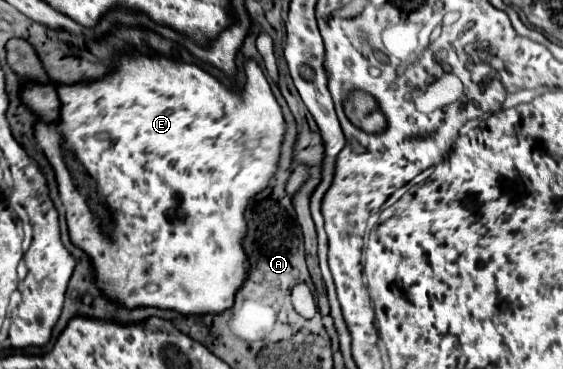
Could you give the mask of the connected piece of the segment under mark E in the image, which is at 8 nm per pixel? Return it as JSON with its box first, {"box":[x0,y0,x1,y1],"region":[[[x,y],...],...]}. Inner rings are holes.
{"box":[34,50,286,316],"region":[[[134,50],[130,54],[118,54],[118,56],[114,56],[114,60],[116,60],[118,70],[104,76],[104,78],[98,78],[94,82],[74,82],[74,84],[68,84],[68,86],[58,84],[56,92],[58,92],[58,98],[60,98],[60,104],[62,104],[58,122],[48,124],[48,122],[42,122],[42,120],[34,120],[36,144],[40,146],[40,150],[44,152],[46,160],[48,160],[48,164],[54,170],[60,200],[66,208],[70,240],[76,248],[84,250],[86,256],[90,258],[90,262],[96,270],[96,276],[94,276],[96,286],[104,292],[106,300],[110,300],[112,304],[116,304],[120,308],[126,308],[126,310],[160,308],[160,310],[174,310],[182,316],[220,314],[224,310],[230,310],[234,306],[236,292],[244,286],[244,282],[246,282],[246,278],[252,270],[250,268],[252,264],[250,264],[250,260],[248,260],[248,256],[242,248],[242,240],[246,238],[244,210],[256,194],[260,194],[268,188],[270,178],[274,178],[274,174],[278,170],[280,150],[282,150],[284,136],[286,136],[286,120],[284,120],[282,108],[276,102],[276,98],[270,90],[270,84],[268,84],[266,76],[264,76],[264,72],[262,72],[262,68],[258,66],[256,60],[244,62],[246,84],[244,84],[242,92],[234,92],[234,90],[226,88],[224,84],[218,82],[218,78],[204,72],[196,64],[174,62],[174,60],[162,58],[162,56],[146,56],[146,54],[140,54],[138,50]],[[98,132],[106,132],[108,138],[106,140],[96,140],[94,134],[98,134]],[[94,176],[98,176],[98,180],[100,178],[104,180],[104,192],[100,192],[102,188],[100,188],[100,184],[96,184]]]}

